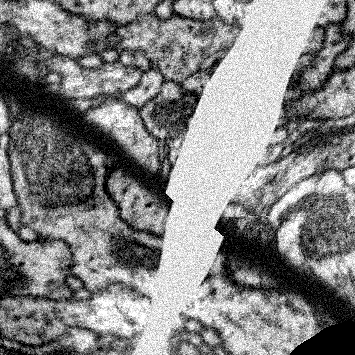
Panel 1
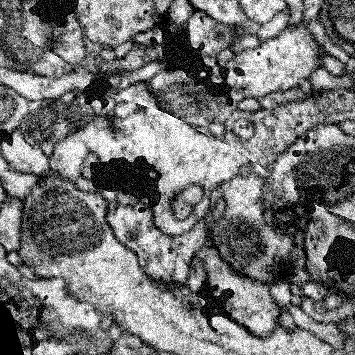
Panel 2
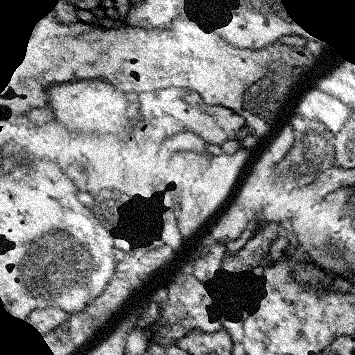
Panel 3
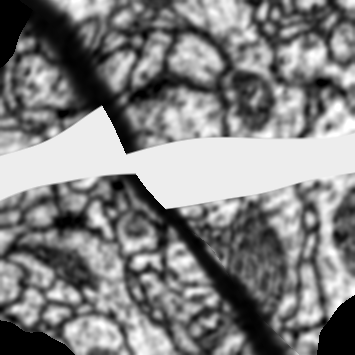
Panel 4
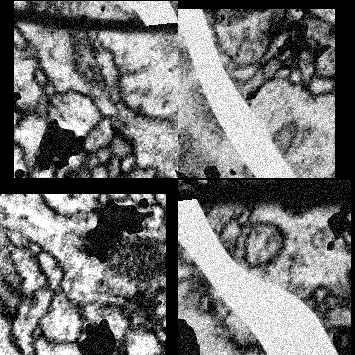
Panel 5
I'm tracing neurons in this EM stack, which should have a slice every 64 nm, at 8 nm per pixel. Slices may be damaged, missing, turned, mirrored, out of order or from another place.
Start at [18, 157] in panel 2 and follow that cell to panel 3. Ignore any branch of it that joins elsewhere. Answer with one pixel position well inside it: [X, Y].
[331, 113]

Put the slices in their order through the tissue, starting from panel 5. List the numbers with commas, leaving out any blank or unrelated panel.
5, 4, 1, 3, 2

